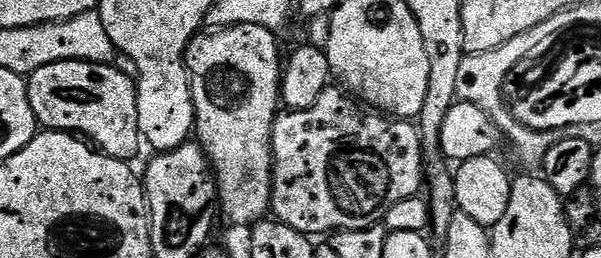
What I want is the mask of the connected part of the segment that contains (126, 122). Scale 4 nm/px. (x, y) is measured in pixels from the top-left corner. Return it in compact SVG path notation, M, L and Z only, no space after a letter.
M58 61L54 65L42 65L42 69L27 76L26 82L30 97L30 109L34 109L36 122L41 128L50 131L79 133L91 140L105 155L125 161L132 161L132 158L139 153L140 147L142 148L140 130L138 129L137 80L133 76L122 73L113 64Z

